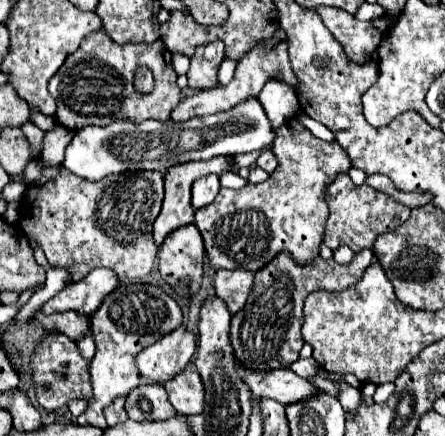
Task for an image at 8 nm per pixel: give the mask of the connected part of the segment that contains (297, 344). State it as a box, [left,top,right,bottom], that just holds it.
[230,249,376,371]

